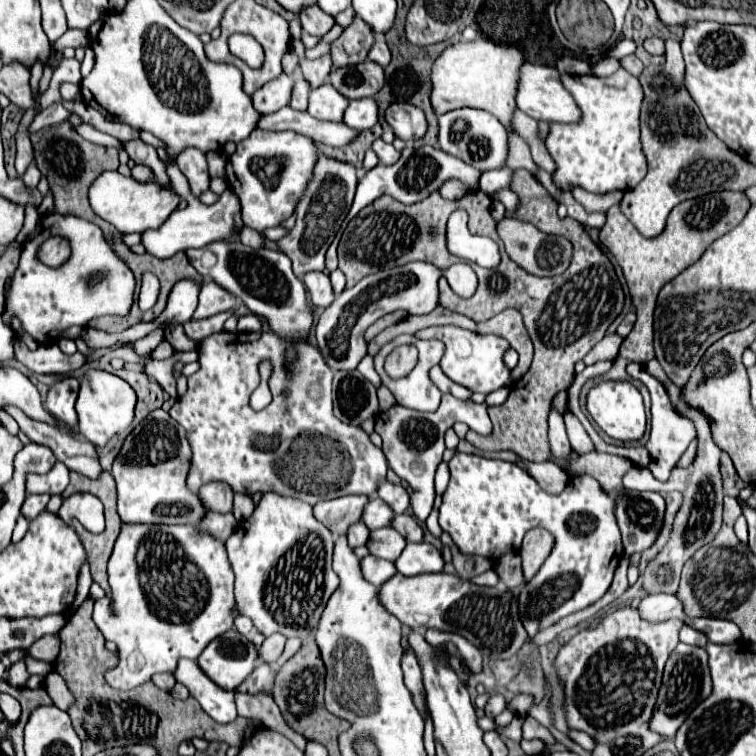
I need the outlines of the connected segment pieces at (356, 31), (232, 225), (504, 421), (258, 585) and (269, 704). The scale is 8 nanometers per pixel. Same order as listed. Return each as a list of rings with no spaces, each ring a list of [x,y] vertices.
[[[356,16],[356,20],[348,28],[344,28],[338,40],[330,44],[332,70],[362,64],[372,44],[374,44],[374,34],[370,32],[370,26]]]
[[[226,188],[222,192],[220,200],[212,206],[204,206],[200,200],[194,200],[192,196],[186,200],[188,200],[188,208],[174,210],[170,214],[170,218],[162,224],[162,228],[142,234],[142,244],[146,246],[146,250],[152,256],[170,258],[176,252],[184,252],[188,248],[204,248],[212,242],[226,242],[230,236],[236,234],[236,228],[238,228],[236,224],[242,222],[240,220],[240,202],[238,202],[238,196],[230,188]]]
[[[516,170],[514,188],[520,196],[518,218],[536,224],[536,228],[548,234],[572,238],[574,256],[570,268],[562,276],[538,278],[518,268],[518,264],[514,264],[504,254],[500,266],[492,270],[472,264],[474,272],[478,274],[478,290],[470,300],[460,300],[460,296],[452,292],[448,280],[442,276],[440,304],[472,320],[488,320],[506,308],[514,308],[518,312],[522,308],[526,330],[534,342],[532,366],[510,388],[510,396],[502,406],[490,406],[488,414],[494,426],[492,434],[480,436],[470,430],[466,434],[466,440],[484,452],[510,450],[530,462],[552,462],[554,456],[548,444],[548,412],[552,398],[556,396],[556,392],[572,384],[574,364],[584,358],[592,344],[604,338],[608,326],[620,316],[624,308],[624,290],[620,286],[610,258],[602,254],[602,248],[590,238],[586,228],[578,220],[560,220],[560,216],[556,214],[556,200],[546,192],[546,188],[542,188],[542,184],[538,184],[538,180],[530,172]]]
[[[276,492],[262,494],[252,516],[240,522],[234,534],[226,540],[228,558],[236,574],[234,594],[236,594],[238,612],[248,616],[264,636],[280,632],[288,638],[292,636],[308,638],[310,628],[318,624],[328,598],[340,583],[332,569],[333,549],[332,532],[314,518],[310,504],[290,496],[280,496]]]
[[[236,692],[234,696],[236,696],[236,706],[238,706],[238,716],[262,720],[266,724],[266,728],[284,734],[300,750],[304,750],[306,740],[286,724],[286,720],[280,714],[280,708],[276,706],[276,702],[270,696],[266,696],[266,694],[242,694],[242,692]]]

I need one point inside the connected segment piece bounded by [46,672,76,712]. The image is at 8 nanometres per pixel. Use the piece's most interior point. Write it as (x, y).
(63, 698)

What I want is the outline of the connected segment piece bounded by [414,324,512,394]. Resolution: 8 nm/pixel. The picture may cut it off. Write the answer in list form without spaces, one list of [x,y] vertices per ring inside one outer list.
[[[442,324],[442,326],[430,326],[424,330],[418,330],[414,334],[420,340],[432,340],[438,338],[446,344],[446,354],[440,362],[442,372],[454,380],[460,386],[470,388],[472,392],[494,392],[502,386],[510,386],[512,384],[512,370],[504,364],[504,354],[510,348],[510,344],[502,338],[502,336],[494,336],[494,334],[476,334],[472,330],[464,330],[452,324]]]

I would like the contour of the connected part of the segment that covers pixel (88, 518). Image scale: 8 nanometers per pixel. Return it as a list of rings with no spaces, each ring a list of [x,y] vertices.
[[[74,494],[68,500],[64,500],[57,512],[58,516],[67,524],[71,525],[73,518],[88,531],[98,534],[105,528],[104,508],[102,502],[92,494]]]

